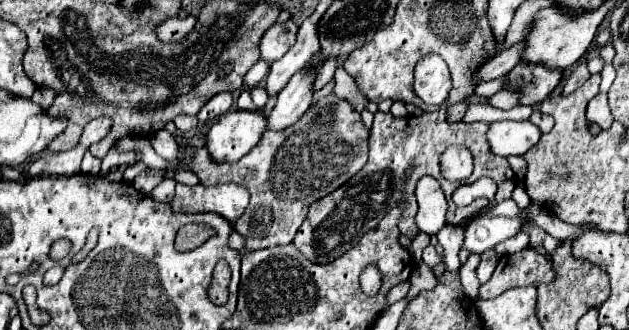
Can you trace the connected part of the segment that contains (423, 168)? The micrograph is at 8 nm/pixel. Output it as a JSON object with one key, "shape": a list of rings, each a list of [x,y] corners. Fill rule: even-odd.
{"shape":[[[450,89],[442,91],[442,93],[444,93],[444,97],[442,97],[444,101],[442,101],[440,109],[434,112],[424,112],[420,116],[394,117],[390,112],[378,111],[374,115],[368,163],[364,165],[364,169],[358,175],[354,175],[354,179],[350,179],[350,183],[344,183],[338,191],[312,203],[302,227],[298,229],[298,233],[294,237],[294,247],[306,259],[310,259],[312,263],[330,263],[330,261],[338,259],[340,255],[344,255],[348,249],[352,249],[358,243],[358,239],[364,235],[364,231],[376,227],[376,223],[394,207],[394,203],[402,203],[404,206],[399,222],[401,234],[414,239],[418,235],[418,227],[416,227],[418,203],[415,197],[415,187],[418,179],[424,175],[431,175],[441,184],[444,195],[448,199],[446,221],[450,225],[458,225],[462,219],[476,215],[482,207],[488,205],[488,199],[476,199],[468,207],[454,205],[450,195],[463,183],[471,184],[480,177],[490,177],[498,185],[494,199],[498,203],[504,199],[510,199],[512,189],[516,185],[516,175],[510,169],[508,161],[504,157],[494,155],[490,151],[490,145],[486,143],[486,131],[488,131],[490,123],[486,123],[486,121],[466,123],[464,119],[454,121],[454,123],[448,121],[448,111],[452,105],[448,105],[446,99],[448,99]],[[450,145],[464,145],[474,155],[474,171],[472,171],[470,179],[466,179],[463,183],[446,181],[440,173],[442,151],[446,151],[446,147],[450,147]],[[408,167],[414,167],[414,171],[408,177],[406,185],[402,187],[400,177],[404,175],[402,171],[406,171]]]}

